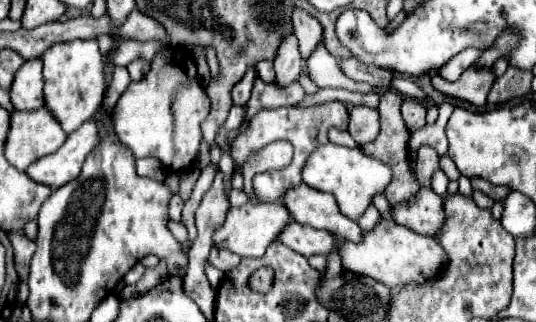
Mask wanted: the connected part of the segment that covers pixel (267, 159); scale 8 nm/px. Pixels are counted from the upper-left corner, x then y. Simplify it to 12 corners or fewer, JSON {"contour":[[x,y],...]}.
{"contour":[[274,142],[252,152],[242,164],[244,192],[252,198],[256,172],[290,164],[292,146]]}

